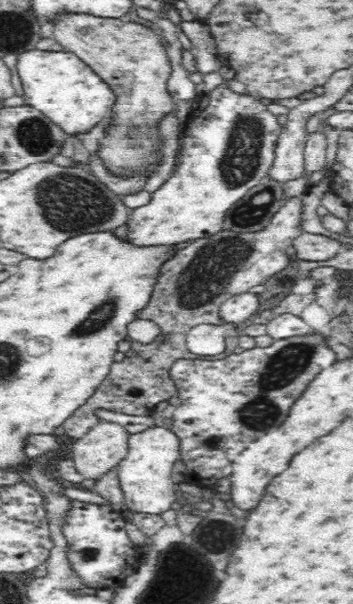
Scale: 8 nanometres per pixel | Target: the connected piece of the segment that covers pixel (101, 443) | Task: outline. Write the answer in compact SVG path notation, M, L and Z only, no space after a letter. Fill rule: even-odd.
M102 421L92 427L82 439L72 445L72 461L76 472L81 479L99 480L109 471L116 469L117 465L127 456L129 433L116 423Z

